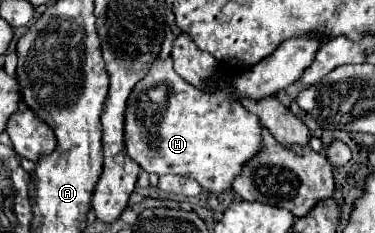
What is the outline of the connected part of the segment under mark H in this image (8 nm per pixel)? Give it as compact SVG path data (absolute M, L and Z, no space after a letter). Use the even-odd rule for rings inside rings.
M157 57L127 99L125 151L147 173L183 175L217 195L231 187L241 165L257 149L261 149L261 123L241 103L233 101L228 84L213 95L195 89L175 73L171 57ZM153 89L163 91L161 101L151 99Z

